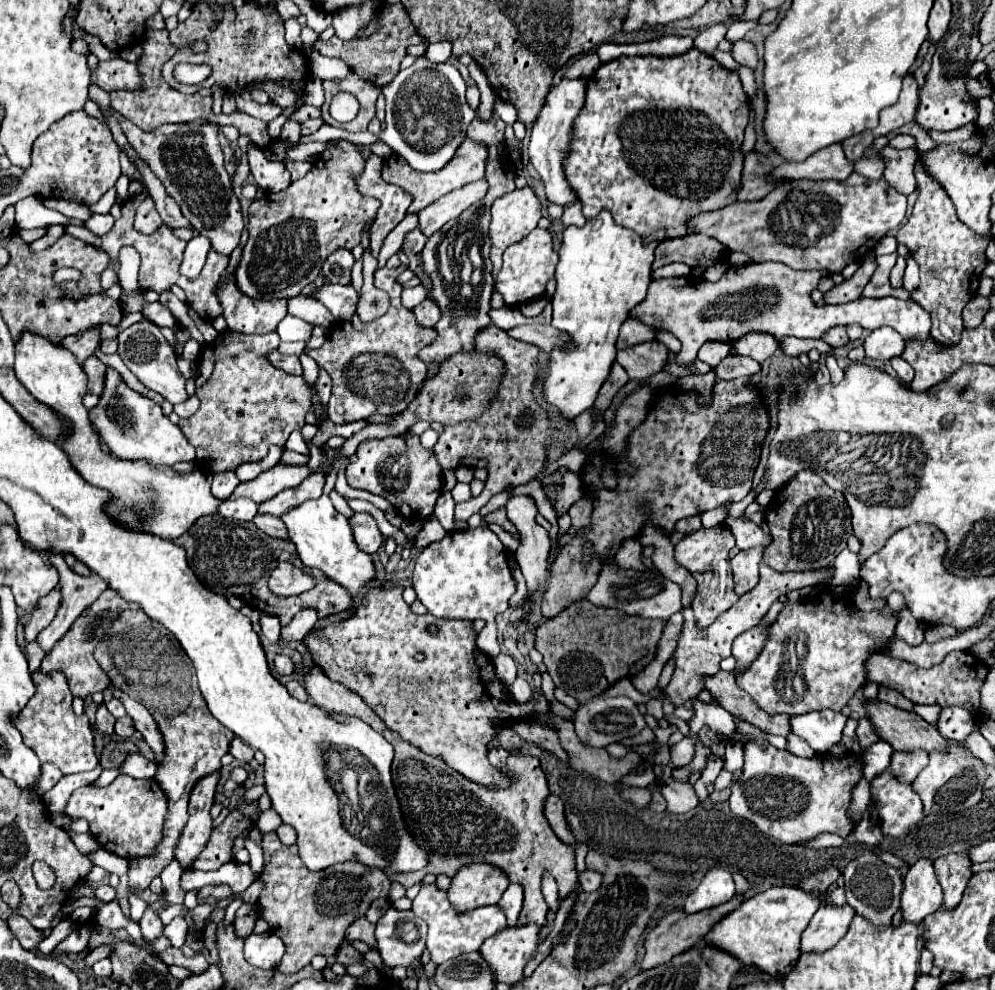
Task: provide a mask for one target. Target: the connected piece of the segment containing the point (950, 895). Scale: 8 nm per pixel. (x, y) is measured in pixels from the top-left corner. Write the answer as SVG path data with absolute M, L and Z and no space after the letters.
M966 852L946 854L934 860L936 876L944 890L944 908L958 906L964 888L972 876L972 860Z

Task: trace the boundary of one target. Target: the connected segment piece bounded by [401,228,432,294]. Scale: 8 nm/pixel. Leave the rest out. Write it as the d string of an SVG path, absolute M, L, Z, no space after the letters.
M415 228L406 234L401 249L409 258L409 269L416 272L416 276L418 276L420 282L422 282L422 286L426 286L428 294L432 294L432 282L430 282L430 278L426 276L426 273L423 270L421 259L421 252L426 241L427 237L418 228Z

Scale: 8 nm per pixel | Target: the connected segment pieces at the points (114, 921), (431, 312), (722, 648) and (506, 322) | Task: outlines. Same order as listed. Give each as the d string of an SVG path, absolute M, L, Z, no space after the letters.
M112 900L100 908L92 908L94 912L94 920L100 924L100 926L106 926L106 928L124 928L132 940L141 946L148 948L148 951L158 957L158 954L155 953L151 948L149 948L147 942L142 936L140 926L136 922L132 922L130 918L124 918L120 906L118 906L118 900Z
M426 298L420 306L414 308L414 314L416 314L416 320L420 326L428 326L428 328L434 328L436 322L440 320L440 312L436 310L436 306Z
M762 564L760 566L760 582L750 592L746 592L744 596L740 596L740 600L730 610L726 610L722 616L718 616L718 620L712 626L708 626L706 630L696 628L694 612L690 606L682 608L680 612L684 616L684 628L682 628L682 634L678 638L678 646L676 646L676 650L672 654L672 660L676 662L676 668L674 668L674 674L672 674L670 684L664 688L666 700L670 704L674 704L674 708L678 708L684 702L696 698L698 692L704 688L700 676L702 674L716 674L720 670L720 662L724 658L732 656L732 642L734 642L734 638L740 636L742 632L754 628L766 616L768 608L780 596L786 596L788 592L800 590L804 586L818 586L818 584L824 584L828 580L830 580L830 568L806 570L806 572L776 572L770 566Z
M502 306L498 310L490 310L490 320L494 326L502 330L510 330L510 306Z

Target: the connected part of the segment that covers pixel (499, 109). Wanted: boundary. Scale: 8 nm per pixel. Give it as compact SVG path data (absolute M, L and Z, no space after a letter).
M498 96L494 100L493 109L499 118L506 124L514 124L517 120L517 111L509 102L503 102Z

